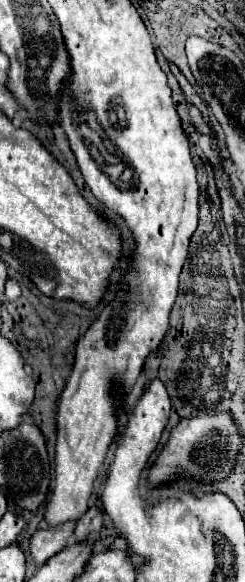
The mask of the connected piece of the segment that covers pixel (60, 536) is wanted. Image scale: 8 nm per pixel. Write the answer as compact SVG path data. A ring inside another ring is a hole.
M62 524L52 530L40 530L34 532L30 538L30 556L34 560L34 566L44 566L54 554L66 548L68 538L74 532L74 524Z

